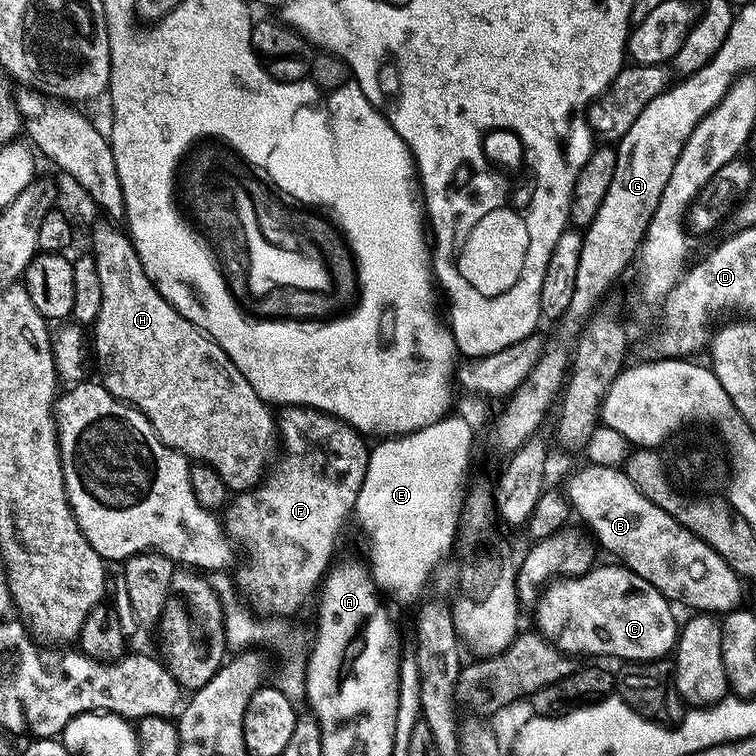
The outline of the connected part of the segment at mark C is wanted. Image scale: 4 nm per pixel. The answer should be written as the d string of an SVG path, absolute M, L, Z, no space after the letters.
M597 565L581 576L551 583L535 610L537 629L556 648L571 656L614 656L620 662L651 663L673 653L679 640L679 623L673 605L640 575L623 565Z

